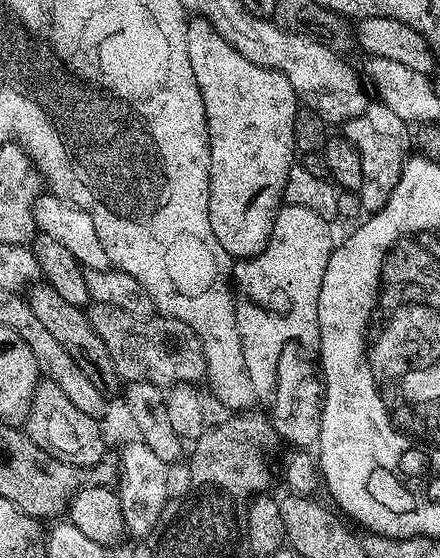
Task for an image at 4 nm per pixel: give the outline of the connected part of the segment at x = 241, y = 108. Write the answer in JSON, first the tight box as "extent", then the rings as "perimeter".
{"extent":[187,18,301,258],"perimeter":[[[191,18],[187,21],[187,49],[197,86],[205,102],[207,133],[211,147],[209,170],[209,226],[217,234],[217,242],[233,258],[250,258],[261,254],[269,242],[275,215],[283,204],[285,178],[289,178],[291,165],[296,163],[297,153],[293,142],[293,118],[301,104],[295,95],[289,78],[277,70],[269,70],[249,62],[221,34],[213,30],[208,20]]]}

